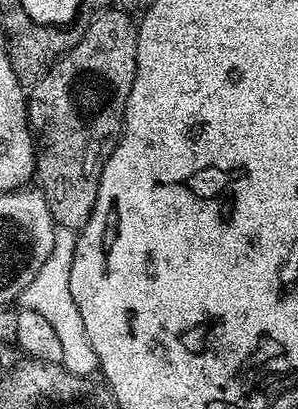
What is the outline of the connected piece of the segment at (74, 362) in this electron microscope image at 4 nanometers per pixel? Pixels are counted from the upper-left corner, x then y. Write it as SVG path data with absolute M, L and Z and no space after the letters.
M56 226L54 245L50 250L50 256L46 263L39 269L37 276L20 293L18 304L20 308L26 308L39 312L39 314L54 326L54 331L61 343L61 364L71 373L80 376L93 375L98 369L97 357L88 339L86 328L83 327L82 316L78 313L78 306L74 304L74 298L70 295L70 267L73 263L74 248L76 247L77 233L68 228Z

